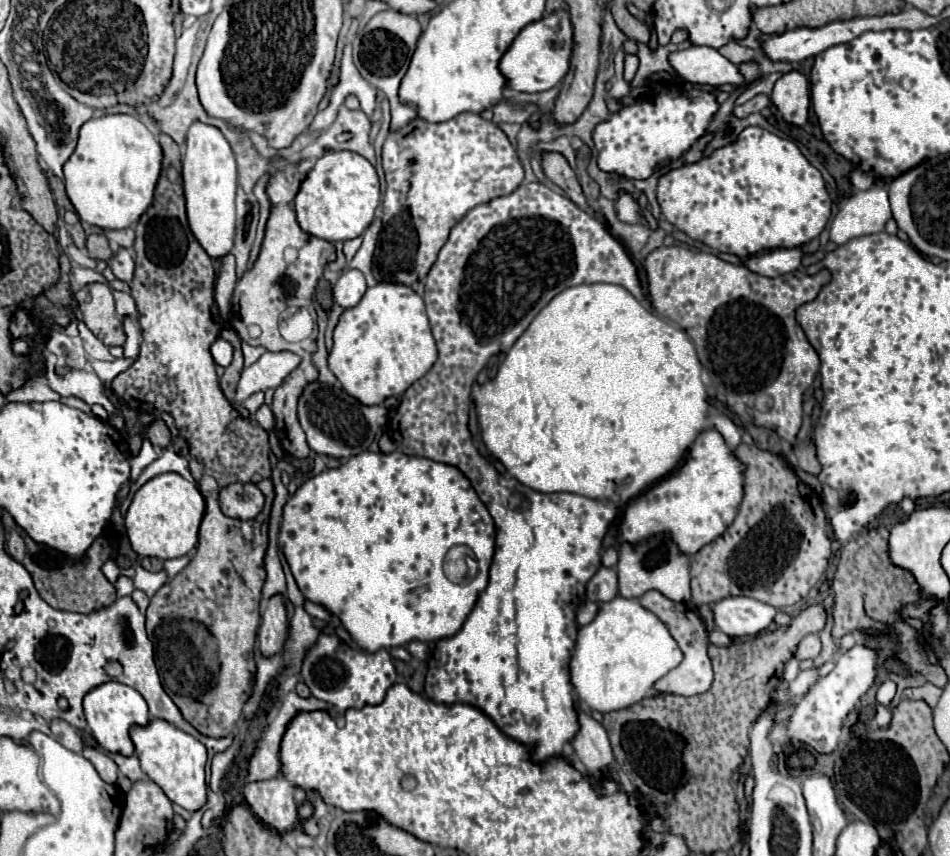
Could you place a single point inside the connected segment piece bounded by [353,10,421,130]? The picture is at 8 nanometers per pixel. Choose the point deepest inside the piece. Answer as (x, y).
(382, 51)

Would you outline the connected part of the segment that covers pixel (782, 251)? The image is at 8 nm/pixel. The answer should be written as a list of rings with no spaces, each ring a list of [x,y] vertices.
[[[779,248],[765,254],[757,254],[745,262],[745,266],[761,276],[775,278],[781,274],[789,274],[801,266],[803,250],[801,248]]]

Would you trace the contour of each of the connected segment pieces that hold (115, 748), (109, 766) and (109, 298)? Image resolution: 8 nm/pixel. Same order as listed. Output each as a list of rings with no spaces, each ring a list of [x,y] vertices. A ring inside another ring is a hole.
[[[111,680],[111,682],[105,682],[105,684],[93,688],[83,698],[83,708],[85,708],[87,724],[101,748],[105,748],[107,752],[113,752],[113,754],[123,754],[123,756],[135,754],[135,746],[131,742],[129,730],[133,726],[147,726],[151,722],[147,702],[143,700],[143,696],[137,690]]]
[[[85,748],[85,750],[83,750],[83,756],[95,766],[97,774],[101,776],[101,780],[105,780],[107,784],[115,784],[115,780],[119,778],[117,764],[115,764],[107,754],[103,754],[103,752],[97,750],[97,748]]]
[[[89,284],[75,292],[87,328],[107,346],[123,346],[125,334],[115,316],[115,300],[107,284]]]

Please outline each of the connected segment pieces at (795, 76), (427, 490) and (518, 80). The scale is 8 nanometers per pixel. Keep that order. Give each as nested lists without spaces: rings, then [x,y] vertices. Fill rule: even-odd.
[[[801,72],[783,74],[773,88],[771,102],[783,120],[793,126],[805,126],[809,118],[809,82]]]
[[[401,450],[391,452],[391,454],[373,454],[373,452],[361,452],[353,458],[349,458],[343,466],[333,468],[333,470],[323,470],[321,474],[305,480],[305,484],[301,484],[295,492],[295,496],[291,496],[291,500],[285,504],[283,508],[283,522],[281,522],[281,530],[279,530],[279,548],[285,554],[285,560],[295,576],[295,582],[299,586],[299,590],[303,592],[303,596],[315,604],[325,606],[331,614],[337,614],[341,624],[345,626],[345,630],[353,636],[353,640],[359,644],[359,648],[363,648],[365,652],[377,652],[379,648],[393,648],[393,646],[407,646],[413,640],[421,640],[421,642],[435,642],[441,638],[449,638],[453,634],[457,634],[457,630],[463,626],[465,618],[469,616],[469,612],[473,610],[479,594],[485,590],[487,580],[489,580],[489,566],[493,560],[493,552],[495,552],[495,524],[491,514],[487,512],[485,504],[479,500],[479,496],[475,494],[475,490],[471,488],[469,480],[453,466],[445,466],[441,462],[433,462],[429,458],[419,458],[419,456],[407,456]],[[455,544],[463,544],[469,546],[473,550],[475,560],[479,562],[479,572],[473,580],[469,580],[469,584],[453,584],[445,578],[443,574],[443,558],[447,554],[447,550]]]
[[[557,10],[539,22],[533,22],[521,30],[513,40],[513,46],[501,58],[501,72],[509,78],[509,88],[519,92],[543,92],[557,86],[569,70],[569,50],[573,48],[573,34],[569,28],[569,14]]]

